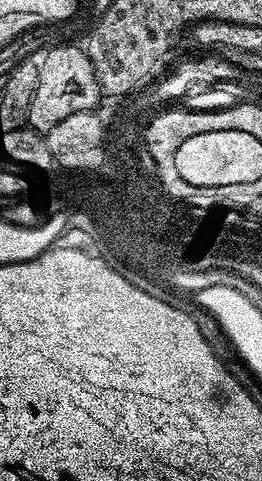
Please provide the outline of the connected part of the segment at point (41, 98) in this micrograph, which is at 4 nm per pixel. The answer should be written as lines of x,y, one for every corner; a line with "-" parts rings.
61,42
49,47
47,51
38,70
37,89
34,90
34,102
30,102
27,122
27,127
41,134
49,132
70,114
93,111
97,107
95,104
102,100
96,71
83,47
75,48
72,44

